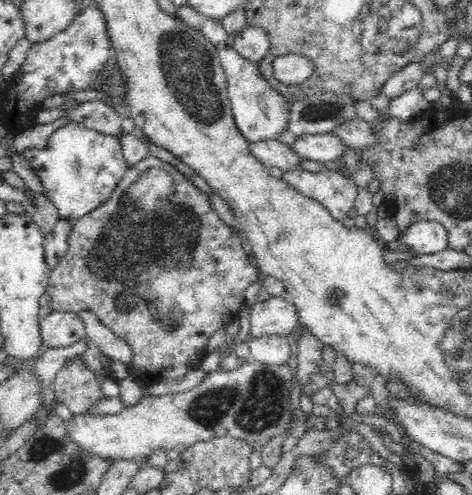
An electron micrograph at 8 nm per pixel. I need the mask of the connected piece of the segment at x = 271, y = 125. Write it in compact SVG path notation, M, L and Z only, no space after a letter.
M231 46L220 50L219 58L228 78L232 112L241 134L256 143L278 141L284 132L289 132L293 103L262 77L259 66L243 58Z

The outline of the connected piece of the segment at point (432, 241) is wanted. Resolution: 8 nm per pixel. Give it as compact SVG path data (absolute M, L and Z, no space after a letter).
M436 221L414 222L405 233L399 234L398 240L417 254L436 254L449 247L448 231Z

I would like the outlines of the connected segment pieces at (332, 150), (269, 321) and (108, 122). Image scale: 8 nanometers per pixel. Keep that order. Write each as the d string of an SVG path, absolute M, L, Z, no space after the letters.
M332 133L303 135L296 138L292 149L298 151L308 160L319 162L342 161L342 156L348 152L348 143Z
M271 296L251 306L250 339L263 335L290 337L300 324L298 309L289 296Z
M102 100L74 105L68 109L66 118L82 124L85 128L96 130L100 134L114 136L118 140L125 136L124 130L122 130L124 118Z

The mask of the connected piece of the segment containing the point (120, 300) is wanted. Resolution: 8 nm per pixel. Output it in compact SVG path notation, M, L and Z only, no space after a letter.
M153 155L144 157L142 162L129 166L124 178L122 178L114 195L109 202L102 204L98 209L93 210L90 214L80 220L74 221L74 230L70 234L70 248L61 264L56 266L50 273L46 290L50 295L50 308L41 306L38 311L38 322L53 312L75 312L89 310L96 314L101 323L108 327L112 332L124 340L133 350L131 364L128 365L130 371L139 376L139 379L145 383L158 384L160 380L182 380L186 378L188 372L196 370L208 354L208 344L210 338L215 332L226 328L232 324L240 312L244 303L244 292L250 284L260 282L261 275L257 269L249 250L245 246L242 238L232 234L231 225L227 225L210 207L208 197L202 193L189 177Z

